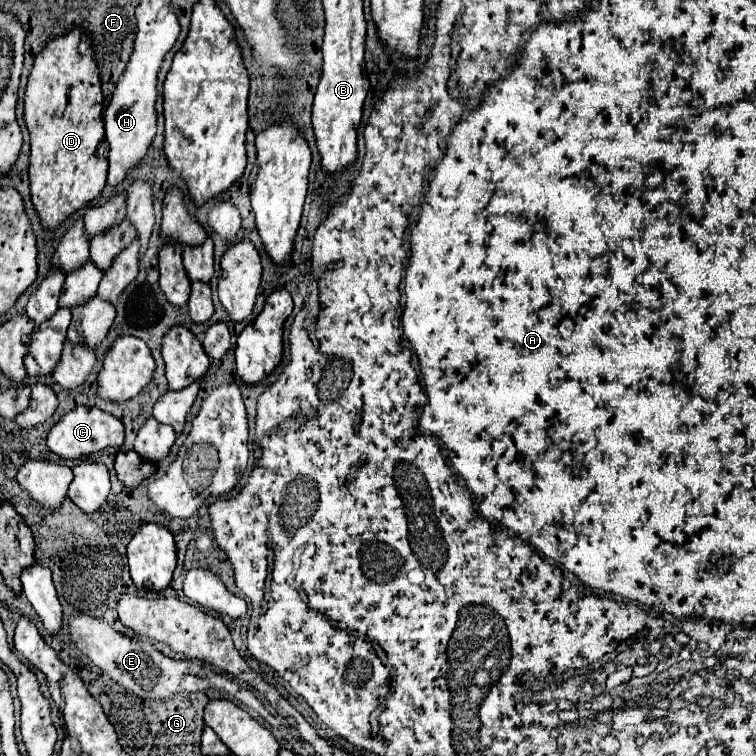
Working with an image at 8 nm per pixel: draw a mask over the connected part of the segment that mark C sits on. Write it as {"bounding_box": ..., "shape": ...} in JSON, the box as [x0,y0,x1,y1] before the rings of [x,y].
{"bounding_box":[46,406,124,460],"shape":[[[78,406],[52,426],[52,430],[48,432],[46,444],[62,460],[74,460],[74,458],[82,458],[94,452],[102,452],[106,448],[120,448],[124,444],[124,426],[112,414],[106,414],[98,408]]]}

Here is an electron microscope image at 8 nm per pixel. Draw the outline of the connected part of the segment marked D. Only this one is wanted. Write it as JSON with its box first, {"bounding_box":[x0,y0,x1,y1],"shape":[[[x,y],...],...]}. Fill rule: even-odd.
{"bounding_box":[24,30,106,230],"shape":[[[72,30],[54,38],[36,56],[24,94],[24,120],[30,132],[30,194],[44,230],[56,230],[76,210],[96,200],[106,186],[106,142],[102,122],[100,78],[96,78],[96,62],[92,62],[92,46],[88,46],[86,30]]]}

